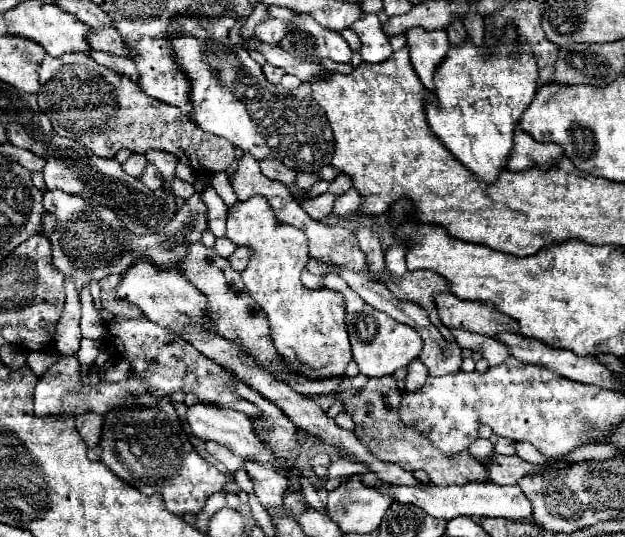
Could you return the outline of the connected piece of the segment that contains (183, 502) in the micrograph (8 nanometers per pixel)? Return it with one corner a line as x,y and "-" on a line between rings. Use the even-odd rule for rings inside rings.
134,395
104,417
106,421
100,439
102,463
144,495
160,493
168,511
176,515
188,511
198,513
208,495
224,489
226,475
196,455
182,431
170,397
156,399
154,395

